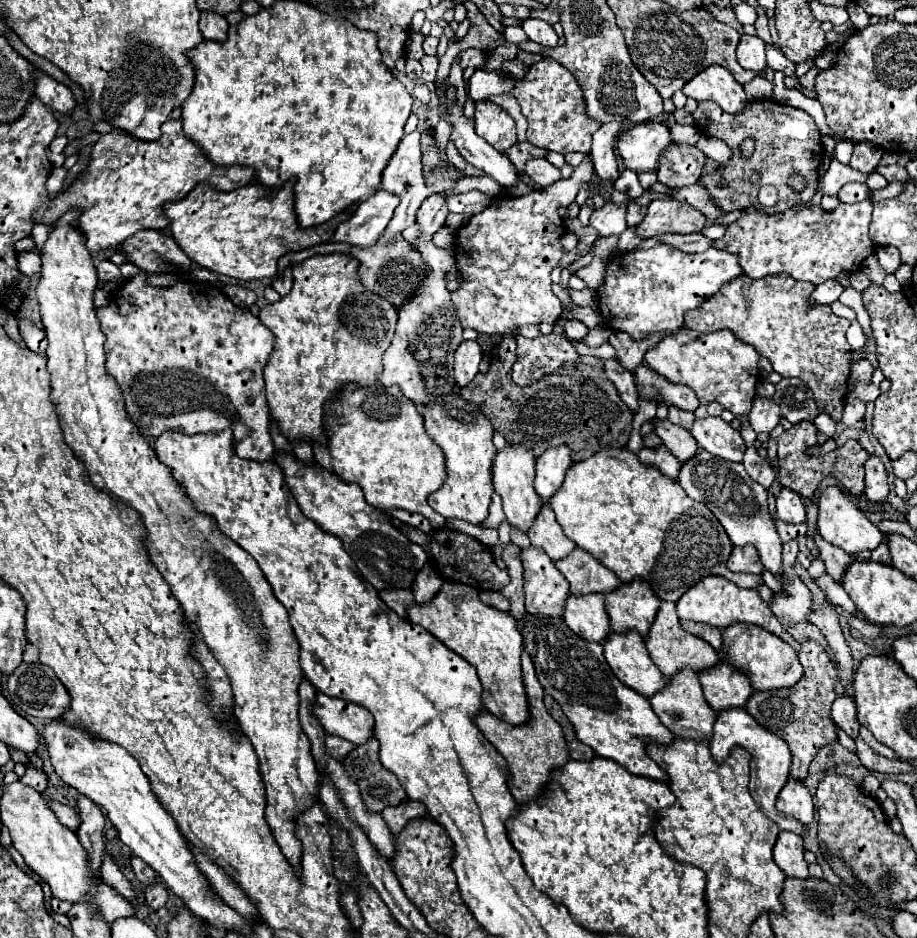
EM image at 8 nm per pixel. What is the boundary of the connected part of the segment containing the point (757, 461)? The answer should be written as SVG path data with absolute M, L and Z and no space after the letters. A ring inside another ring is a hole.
M746 443L746 455L744 455L744 467L746 467L746 471L748 471L748 475L754 479L754 481L758 481L760 485L764 485L766 489L770 489L770 485L772 485L772 481L774 481L774 471L772 471L772 467L766 463L766 459L762 459L760 455L758 455L758 451L756 451L756 447L754 447L754 443Z

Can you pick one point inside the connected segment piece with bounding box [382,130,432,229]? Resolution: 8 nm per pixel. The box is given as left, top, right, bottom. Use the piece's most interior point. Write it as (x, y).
(403, 176)

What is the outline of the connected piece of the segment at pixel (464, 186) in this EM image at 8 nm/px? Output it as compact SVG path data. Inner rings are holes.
M486 174L479 177L466 177L460 180L457 182L457 189L458 193L467 193L472 190L479 190L491 197L497 197L505 190L497 181L494 181L492 177Z

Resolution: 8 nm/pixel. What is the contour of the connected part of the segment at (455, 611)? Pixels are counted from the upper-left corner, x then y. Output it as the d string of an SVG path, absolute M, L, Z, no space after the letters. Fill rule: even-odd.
M446 581L430 603L408 607L408 617L412 623L424 627L428 633L438 637L448 649L452 649L476 667L484 689L482 703L492 715L510 725L524 725L524 721L528 721L530 713L528 699L524 695L524 679L520 665L524 639L516 627L516 621L508 613L482 603L480 593L474 587L456 581Z

